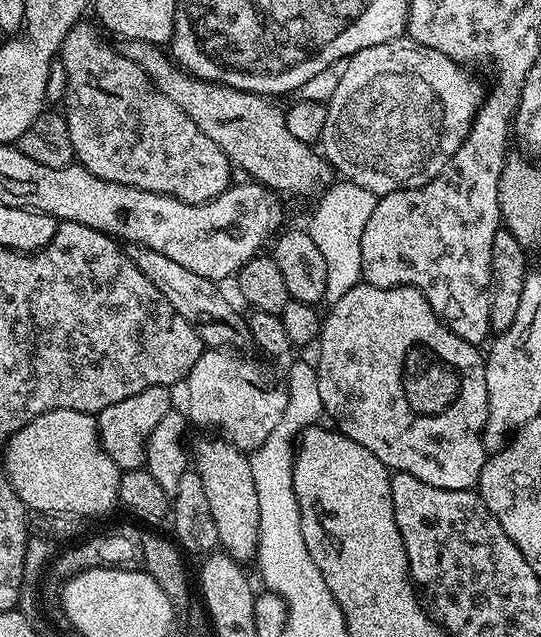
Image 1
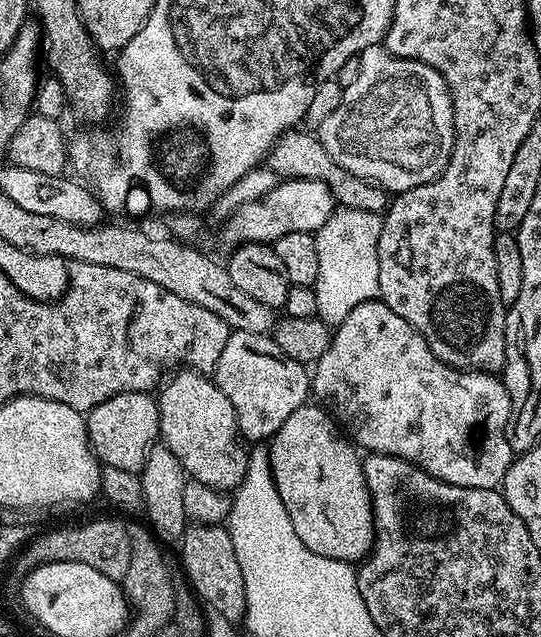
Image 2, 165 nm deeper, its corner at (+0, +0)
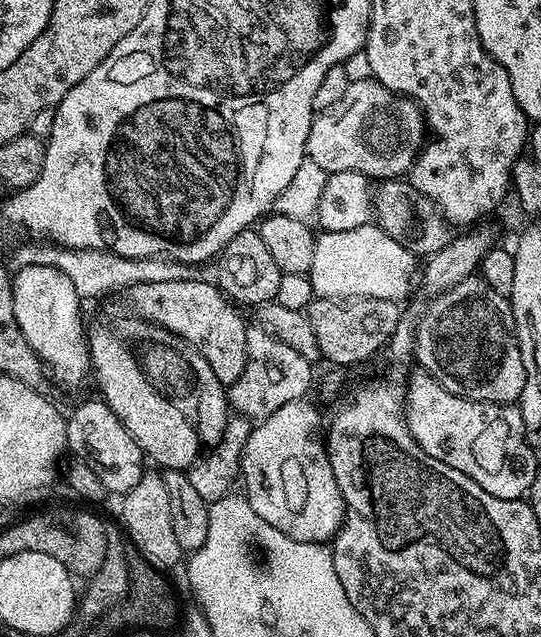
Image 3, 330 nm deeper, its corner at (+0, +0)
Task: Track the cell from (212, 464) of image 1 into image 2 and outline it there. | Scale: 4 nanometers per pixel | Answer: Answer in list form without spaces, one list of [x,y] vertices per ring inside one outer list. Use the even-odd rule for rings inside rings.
[[[173,371],[159,389],[158,405],[159,439],[168,447],[170,454],[178,458],[185,473],[206,486],[214,486],[219,492],[231,493],[239,488],[246,478],[250,452],[236,424],[234,406],[230,398],[222,394],[215,379],[203,372]]]

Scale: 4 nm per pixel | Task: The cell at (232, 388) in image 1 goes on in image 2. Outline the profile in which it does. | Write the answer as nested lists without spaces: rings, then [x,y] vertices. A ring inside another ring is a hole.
[[[233,331],[216,363],[216,384],[234,406],[236,424],[245,441],[268,442],[272,435],[306,403],[310,396],[310,372],[305,365],[286,358],[271,335]]]

